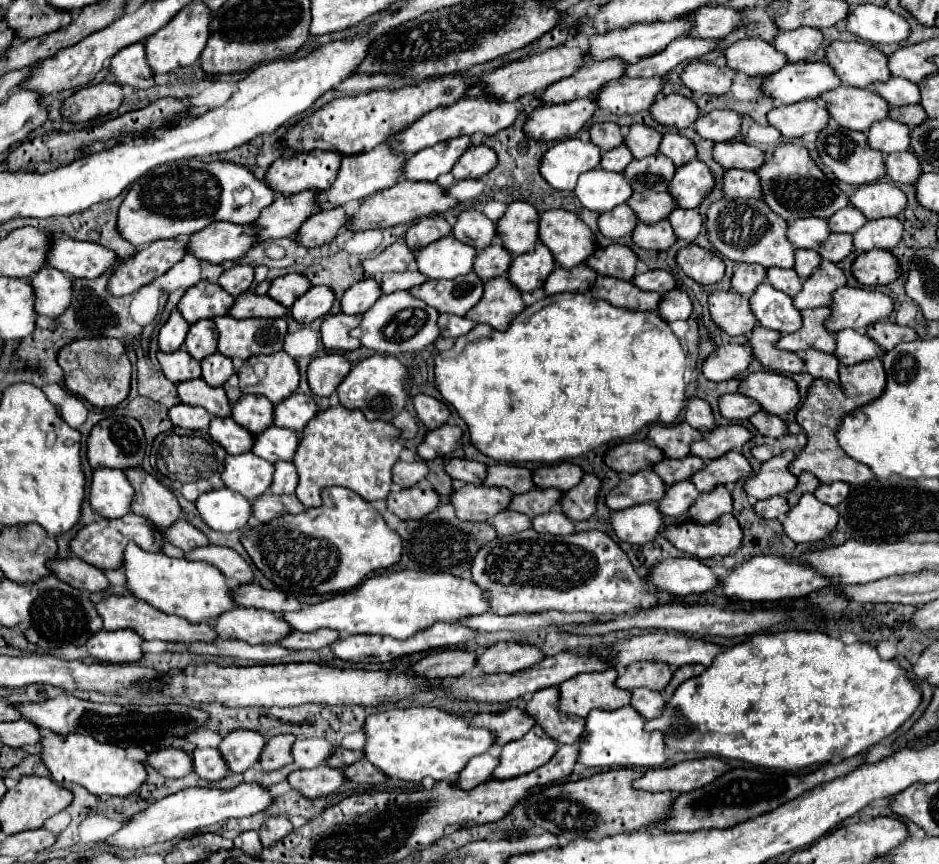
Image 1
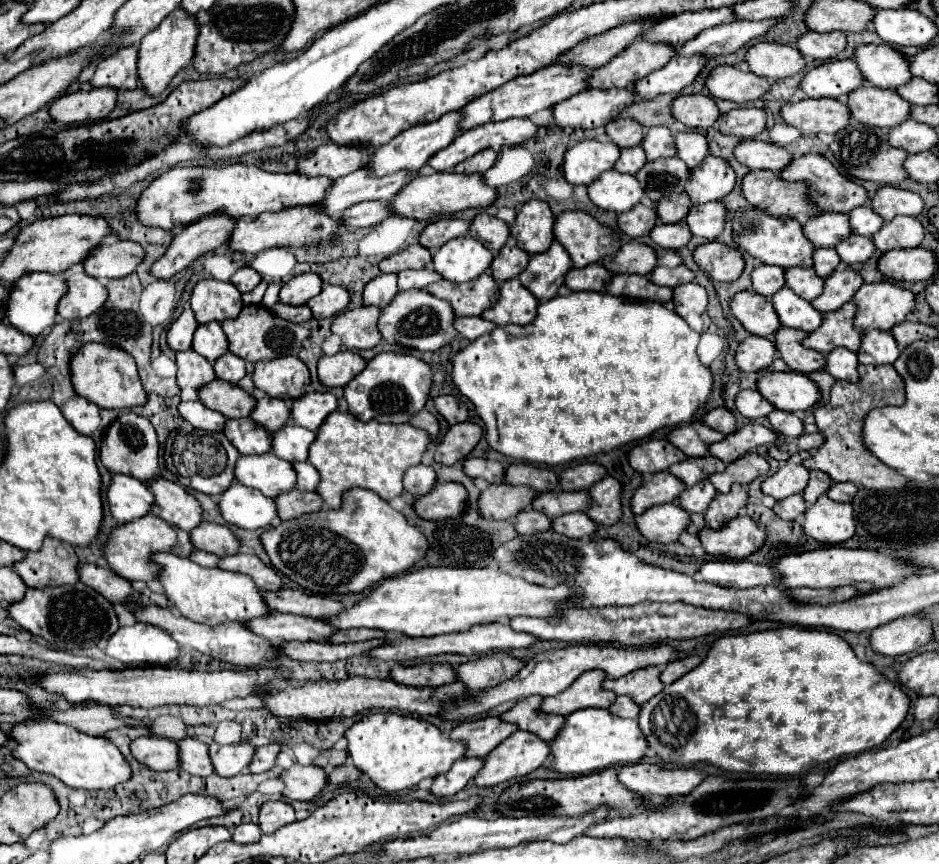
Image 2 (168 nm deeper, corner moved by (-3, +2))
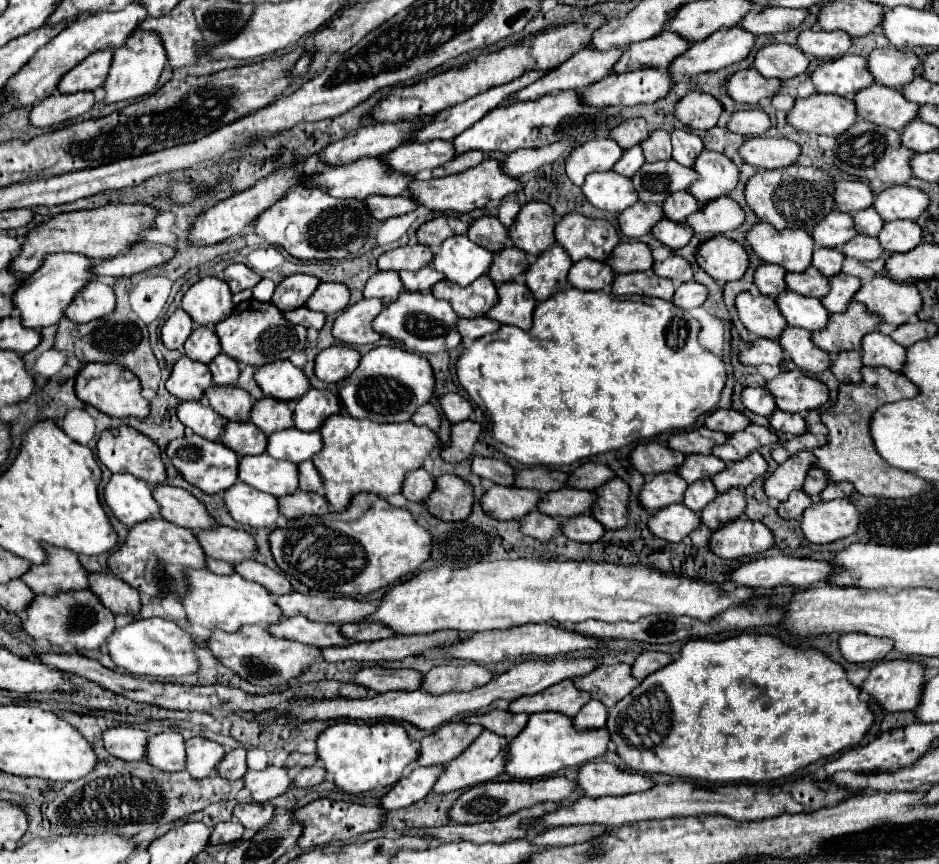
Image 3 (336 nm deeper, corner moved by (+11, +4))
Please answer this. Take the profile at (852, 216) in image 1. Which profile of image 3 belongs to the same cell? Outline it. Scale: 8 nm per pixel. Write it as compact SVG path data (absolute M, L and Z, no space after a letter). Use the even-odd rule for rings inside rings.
M867 208L865 212L855 212L853 214L853 226L857 228L859 234L877 236L879 230L883 228L883 220L877 212L873 212L873 208Z

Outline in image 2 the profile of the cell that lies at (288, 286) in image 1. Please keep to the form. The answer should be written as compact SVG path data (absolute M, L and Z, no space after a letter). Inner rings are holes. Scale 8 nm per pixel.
M299 274L291 278L287 284L281 288L281 302L291 304L291 306L303 306L307 300L317 296L323 288L323 280L317 274Z

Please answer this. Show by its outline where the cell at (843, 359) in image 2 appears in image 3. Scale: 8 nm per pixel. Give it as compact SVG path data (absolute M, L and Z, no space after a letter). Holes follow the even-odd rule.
M839 352L831 364L831 372L839 382L861 382L861 366L859 352Z

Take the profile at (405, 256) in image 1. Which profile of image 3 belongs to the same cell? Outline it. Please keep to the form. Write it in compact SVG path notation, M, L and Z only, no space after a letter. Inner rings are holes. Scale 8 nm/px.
M407 244L395 250L389 250L379 256L377 266L379 270L419 270L433 260L431 248L423 244Z

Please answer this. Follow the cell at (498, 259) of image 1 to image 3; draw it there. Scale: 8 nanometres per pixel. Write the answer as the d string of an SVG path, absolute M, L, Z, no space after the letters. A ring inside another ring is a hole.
M509 246L509 248L503 248L499 254L493 256L493 264L491 264L487 276L495 284L503 284L503 282L515 280L525 270L527 270L525 252L515 248L515 246Z

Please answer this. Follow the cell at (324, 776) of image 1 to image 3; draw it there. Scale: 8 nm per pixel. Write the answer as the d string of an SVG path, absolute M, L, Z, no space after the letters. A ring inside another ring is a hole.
M269 766L261 772L249 770L243 780L255 802L269 802L285 794L293 786L293 778L289 776L289 770L277 766Z

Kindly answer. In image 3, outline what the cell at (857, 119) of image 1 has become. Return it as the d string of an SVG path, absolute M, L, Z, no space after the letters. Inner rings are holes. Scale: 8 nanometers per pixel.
M871 84L869 88L863 88L853 98L857 116L863 120L869 120L877 126L893 128L901 132L911 120L917 118L917 104L907 102L899 90Z

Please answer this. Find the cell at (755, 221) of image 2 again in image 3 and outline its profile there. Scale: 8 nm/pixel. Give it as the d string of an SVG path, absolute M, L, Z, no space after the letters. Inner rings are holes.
M757 222L745 240L763 262L779 264L787 272L803 272L811 264L813 238L801 228L779 232L767 222Z

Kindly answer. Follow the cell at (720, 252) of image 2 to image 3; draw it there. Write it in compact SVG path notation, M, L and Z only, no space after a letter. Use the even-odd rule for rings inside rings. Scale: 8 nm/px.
M713 236L703 242L695 254L695 260L701 270L719 282L739 280L749 264L743 246L725 236Z

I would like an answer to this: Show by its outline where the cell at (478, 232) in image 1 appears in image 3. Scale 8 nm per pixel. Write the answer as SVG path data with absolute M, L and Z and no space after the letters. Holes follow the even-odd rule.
M481 216L473 220L467 230L467 236L469 240L487 248L493 254L497 254L507 244L507 238L509 238L507 228L493 216Z

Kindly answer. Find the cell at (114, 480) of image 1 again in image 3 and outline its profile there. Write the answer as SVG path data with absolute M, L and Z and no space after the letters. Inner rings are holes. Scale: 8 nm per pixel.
M113 474L103 496L113 516L125 526L135 526L159 514L159 506L151 496L151 486L131 474Z

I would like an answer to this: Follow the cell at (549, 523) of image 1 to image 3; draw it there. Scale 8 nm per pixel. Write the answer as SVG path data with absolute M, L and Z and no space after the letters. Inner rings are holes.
M581 514L581 516L573 516L573 518L565 518L561 520L561 532L575 542L597 542L605 528L591 516L591 514Z

